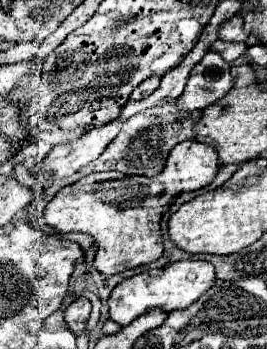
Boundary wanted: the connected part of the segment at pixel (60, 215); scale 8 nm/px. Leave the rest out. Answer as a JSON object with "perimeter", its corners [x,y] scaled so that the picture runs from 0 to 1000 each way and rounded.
{"perimeter":[[[689,401],[637,430],[607,499],[569,510],[375,493],[367,504],[330,504],[262,533],[240,533],[165,596],[165,630],[210,665],[337,670],[367,705],[352,768],[382,785],[442,785],[599,739],[614,716],[599,619],[629,602],[652,562],[787,527],[809,493],[809,430],[734,401]]]}

